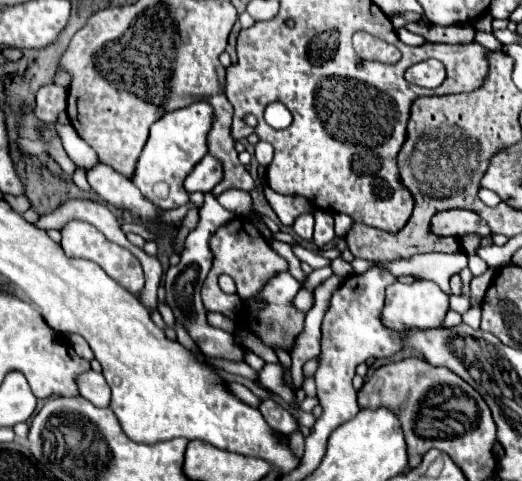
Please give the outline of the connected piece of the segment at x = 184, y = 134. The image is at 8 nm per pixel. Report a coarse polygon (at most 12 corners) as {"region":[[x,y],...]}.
{"region":[[208,102],[164,114],[132,174],[164,210],[208,152]]}

